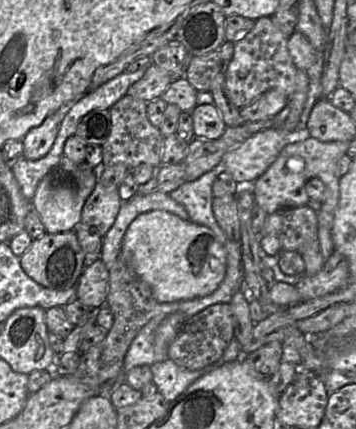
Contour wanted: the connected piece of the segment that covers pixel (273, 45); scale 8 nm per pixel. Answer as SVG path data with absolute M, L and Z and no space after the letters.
M270 16L255 20L254 26L234 41L232 59L225 64L225 82L232 103L239 109L254 102L260 95L271 89L277 89L290 97L296 88L297 68L289 54L287 43L290 36L284 34Z

